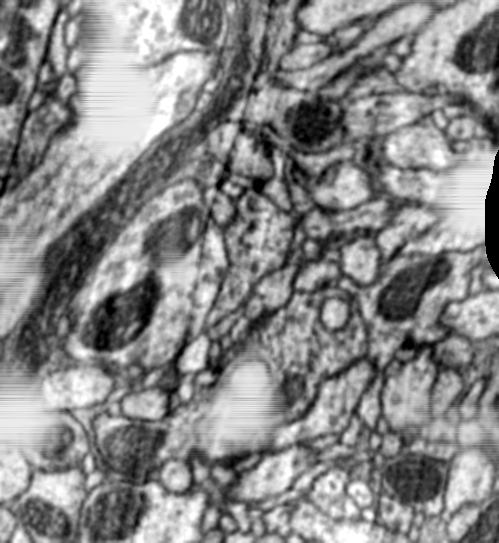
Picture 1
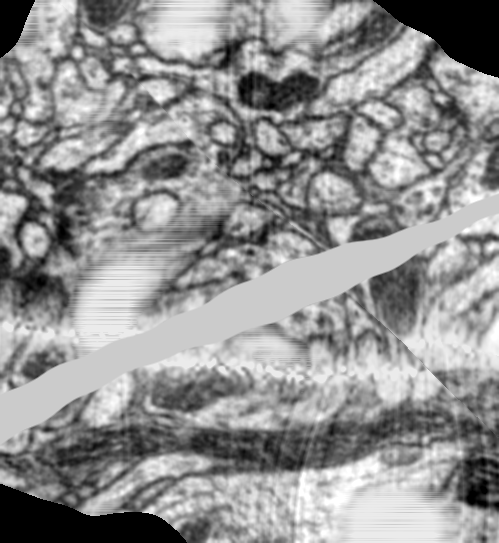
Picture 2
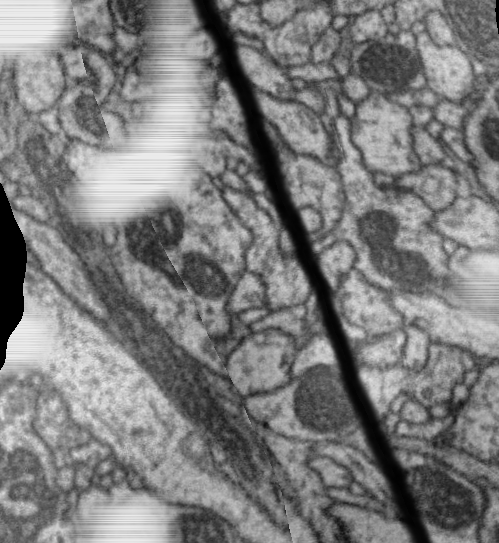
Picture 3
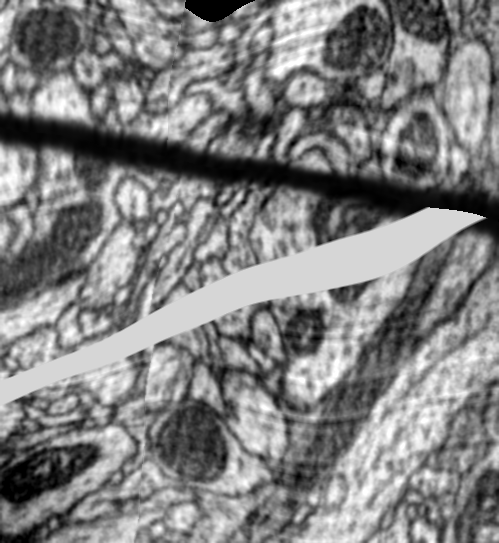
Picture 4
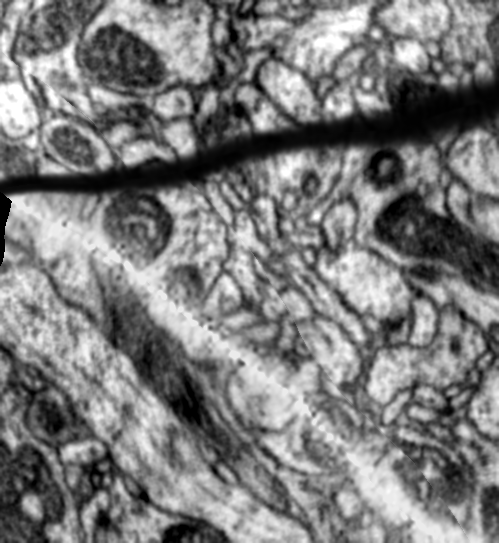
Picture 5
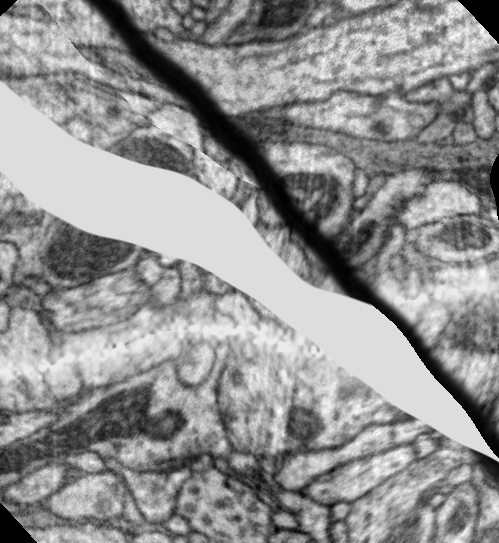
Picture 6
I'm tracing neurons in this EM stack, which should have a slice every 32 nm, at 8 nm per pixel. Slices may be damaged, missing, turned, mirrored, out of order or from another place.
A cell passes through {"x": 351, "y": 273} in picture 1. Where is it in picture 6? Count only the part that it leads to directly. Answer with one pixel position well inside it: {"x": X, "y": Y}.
{"x": 195, "y": 363}

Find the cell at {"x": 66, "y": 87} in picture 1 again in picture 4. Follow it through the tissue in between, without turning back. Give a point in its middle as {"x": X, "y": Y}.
{"x": 432, "y": 515}

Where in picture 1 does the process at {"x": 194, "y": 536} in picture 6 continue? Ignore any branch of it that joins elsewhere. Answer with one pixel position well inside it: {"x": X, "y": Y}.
{"x": 441, "y": 428}

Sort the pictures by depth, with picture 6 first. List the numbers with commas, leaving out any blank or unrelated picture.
6, 5, 4, 3, 2, 1

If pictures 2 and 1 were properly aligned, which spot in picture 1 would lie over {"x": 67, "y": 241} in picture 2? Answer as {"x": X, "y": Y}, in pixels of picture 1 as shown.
{"x": 189, "y": 444}

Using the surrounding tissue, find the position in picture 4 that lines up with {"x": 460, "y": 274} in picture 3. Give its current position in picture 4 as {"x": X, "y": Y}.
{"x": 25, "y": 248}

